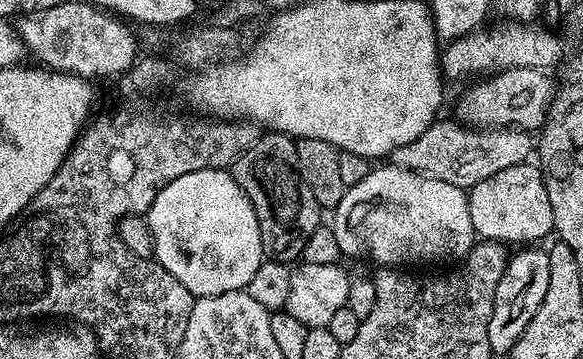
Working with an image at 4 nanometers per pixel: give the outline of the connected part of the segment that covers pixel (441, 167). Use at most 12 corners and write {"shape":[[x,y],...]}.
{"shape":[[434,120],[398,168],[468,190],[534,155],[519,128]]}

